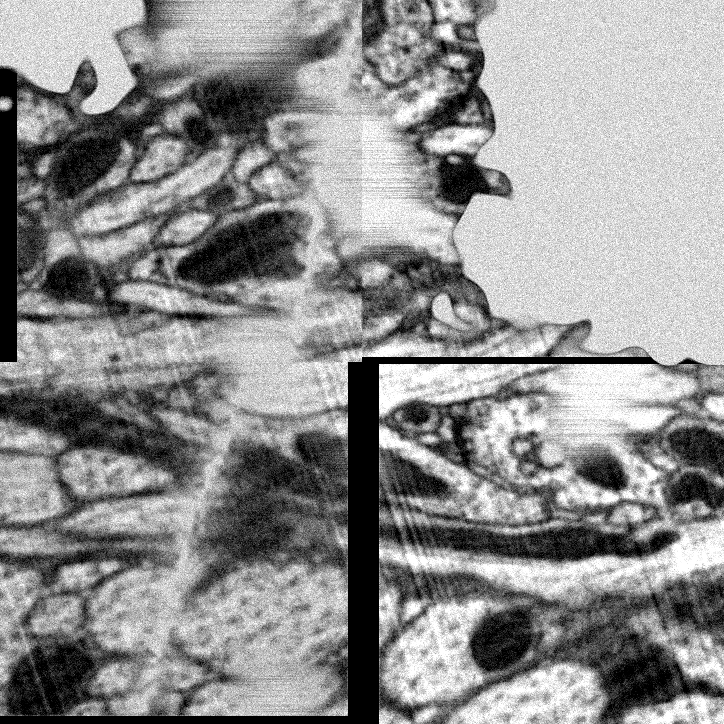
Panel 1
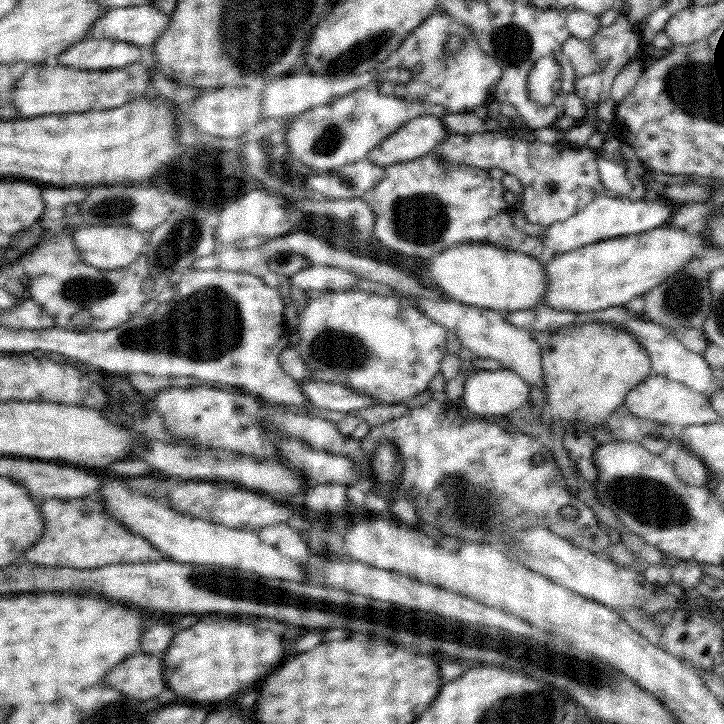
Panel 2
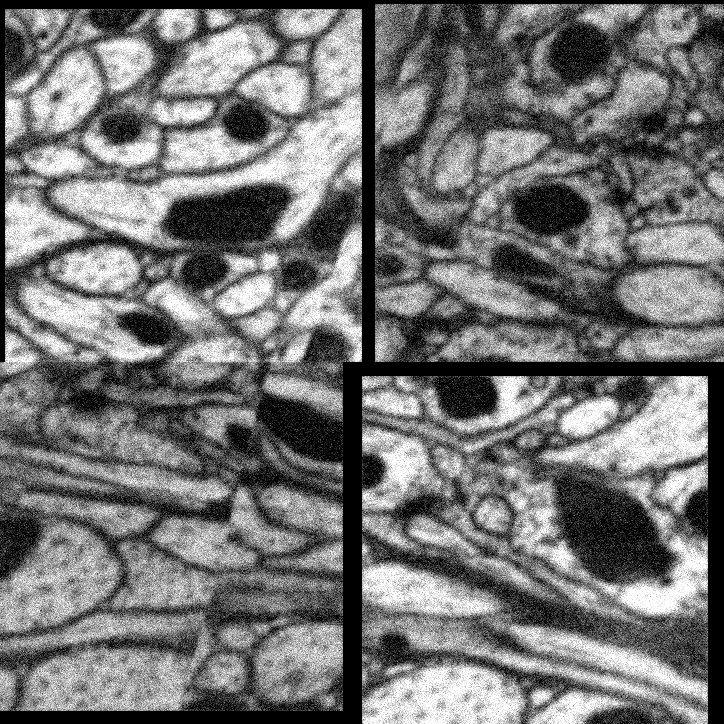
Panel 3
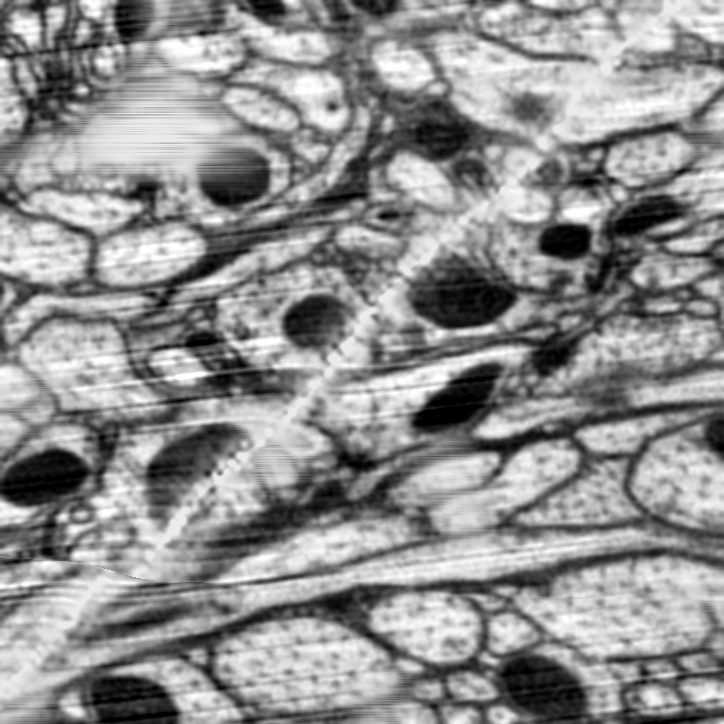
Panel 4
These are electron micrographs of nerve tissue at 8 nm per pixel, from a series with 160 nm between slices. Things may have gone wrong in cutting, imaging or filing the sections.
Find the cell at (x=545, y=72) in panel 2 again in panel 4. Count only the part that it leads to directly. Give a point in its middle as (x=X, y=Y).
(x=110, y=59)

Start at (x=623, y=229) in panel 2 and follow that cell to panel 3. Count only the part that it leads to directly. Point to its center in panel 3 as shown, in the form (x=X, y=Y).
(x=695, y=245)

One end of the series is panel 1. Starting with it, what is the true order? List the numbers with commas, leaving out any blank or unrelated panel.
1, 3, 4, 2

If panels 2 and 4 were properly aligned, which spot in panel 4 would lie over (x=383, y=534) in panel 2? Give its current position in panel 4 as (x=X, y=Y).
(x=278, y=510)

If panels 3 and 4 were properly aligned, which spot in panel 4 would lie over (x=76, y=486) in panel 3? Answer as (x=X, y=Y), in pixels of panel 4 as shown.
(x=677, y=400)

